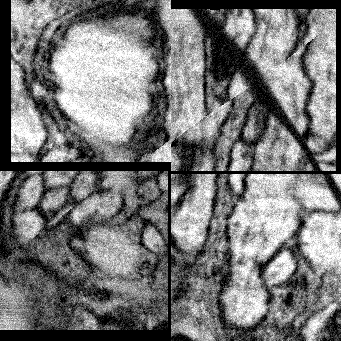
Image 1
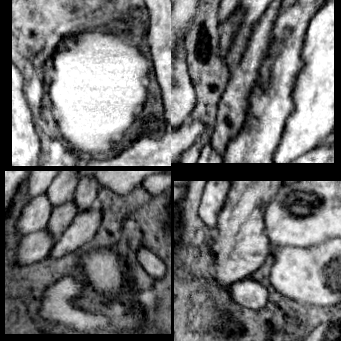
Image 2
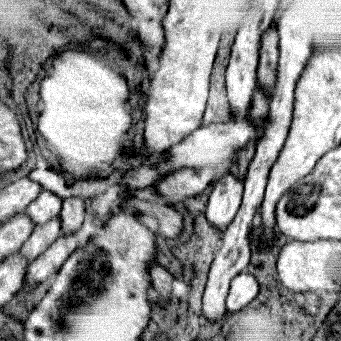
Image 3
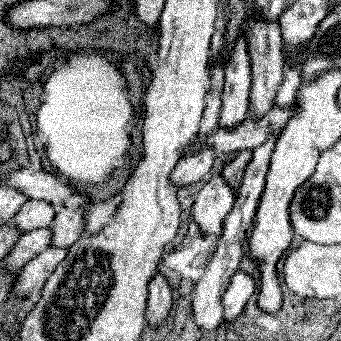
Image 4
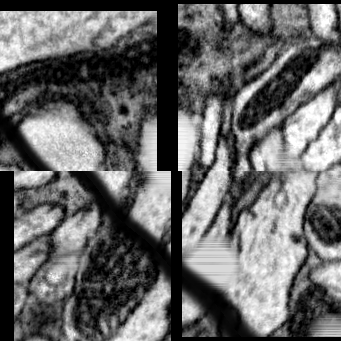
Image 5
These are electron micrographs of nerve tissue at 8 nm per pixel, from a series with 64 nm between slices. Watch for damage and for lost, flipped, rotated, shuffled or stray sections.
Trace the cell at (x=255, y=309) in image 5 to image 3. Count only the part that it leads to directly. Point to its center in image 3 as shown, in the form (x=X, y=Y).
(x=324, y=115)

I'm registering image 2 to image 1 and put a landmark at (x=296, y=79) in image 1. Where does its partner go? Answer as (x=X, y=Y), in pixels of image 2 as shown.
(x=300, y=43)

